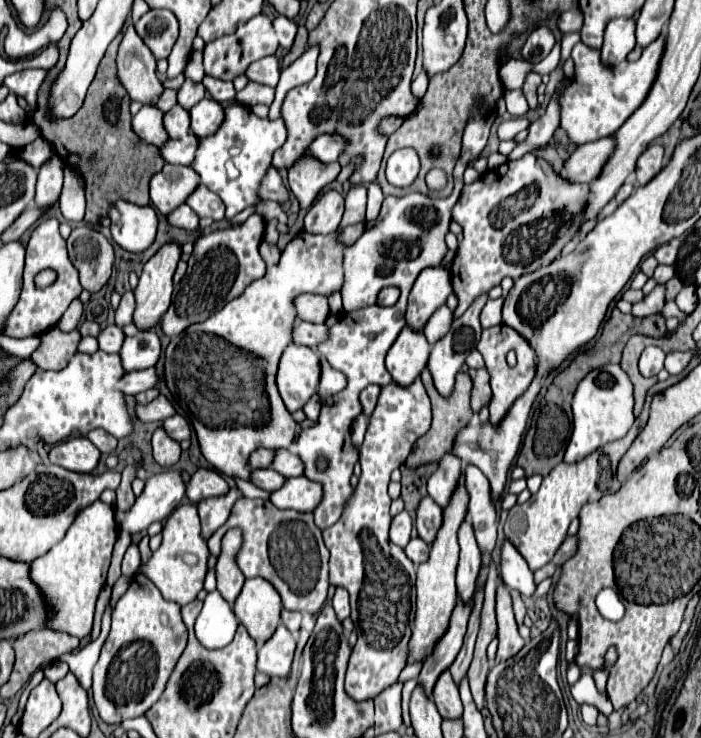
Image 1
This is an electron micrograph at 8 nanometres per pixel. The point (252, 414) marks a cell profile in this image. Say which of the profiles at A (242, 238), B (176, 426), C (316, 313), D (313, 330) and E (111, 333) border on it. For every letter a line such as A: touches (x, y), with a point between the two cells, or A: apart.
A: touches (227, 303)
B: touches (189, 422)
C: touches (301, 295)
D: touches (291, 331)
E: apart

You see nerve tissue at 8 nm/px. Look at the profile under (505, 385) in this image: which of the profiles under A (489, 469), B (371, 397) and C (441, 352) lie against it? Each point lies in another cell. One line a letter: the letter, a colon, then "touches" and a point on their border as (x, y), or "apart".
A: touches (510, 406)
B: apart
C: touches (478, 338)

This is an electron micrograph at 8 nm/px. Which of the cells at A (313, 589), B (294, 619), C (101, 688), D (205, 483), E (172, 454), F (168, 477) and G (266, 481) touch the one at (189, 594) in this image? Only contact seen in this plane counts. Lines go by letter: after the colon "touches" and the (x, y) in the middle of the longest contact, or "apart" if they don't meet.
A: touches (208, 547)
B: apart
C: touches (159, 589)
D: touches (191, 502)
E: apart
F: touches (174, 510)
G: apart

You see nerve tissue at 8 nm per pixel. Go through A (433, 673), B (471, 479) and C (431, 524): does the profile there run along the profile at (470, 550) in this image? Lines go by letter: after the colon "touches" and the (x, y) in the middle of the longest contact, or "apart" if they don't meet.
A: touches (463, 601)
B: touches (475, 538)
C: apart

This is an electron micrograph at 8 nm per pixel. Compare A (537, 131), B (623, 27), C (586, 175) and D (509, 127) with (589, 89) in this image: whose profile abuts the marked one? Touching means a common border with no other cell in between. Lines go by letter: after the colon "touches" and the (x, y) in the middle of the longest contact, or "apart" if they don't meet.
A: touches (559, 107)
B: touches (606, 64)
C: touches (596, 140)
D: apart

